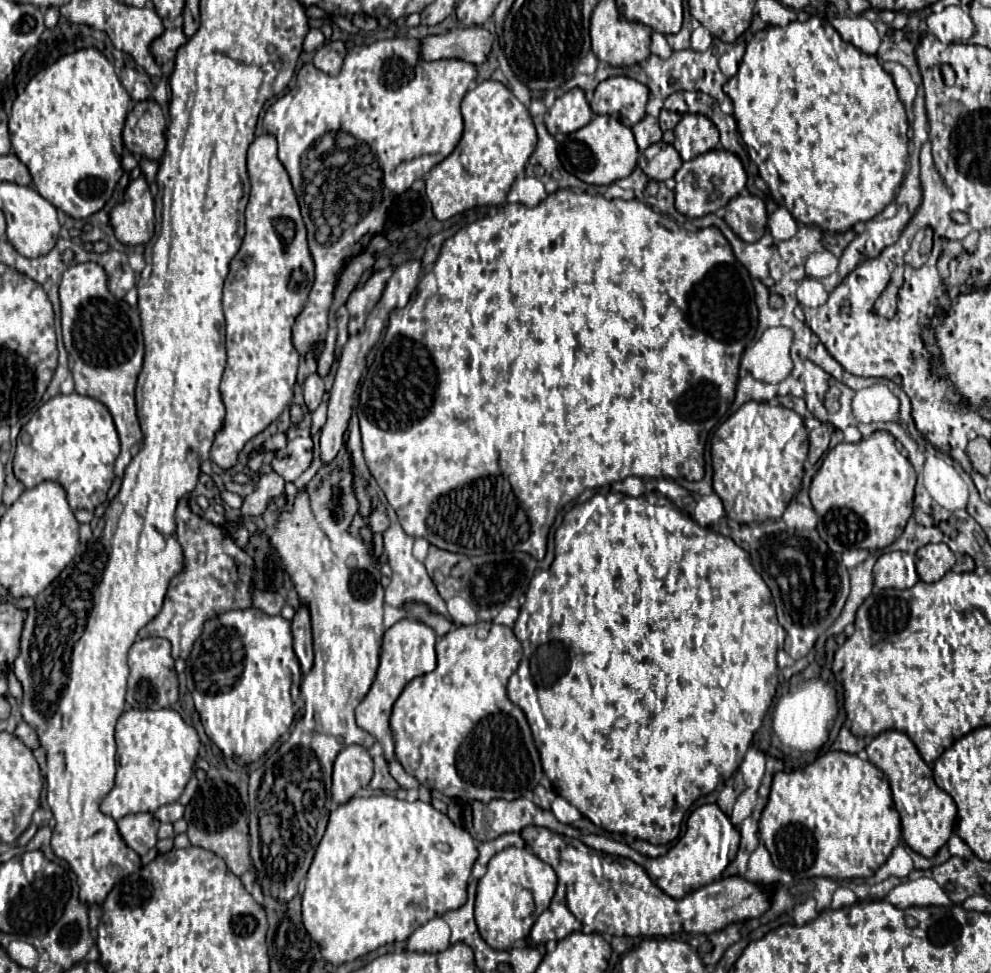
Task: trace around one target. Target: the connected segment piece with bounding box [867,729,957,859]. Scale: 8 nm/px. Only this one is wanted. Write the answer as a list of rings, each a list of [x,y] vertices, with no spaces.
[[[891,729],[891,731],[877,735],[875,739],[869,741],[867,755],[869,755],[869,761],[875,767],[879,767],[889,779],[893,801],[901,815],[903,841],[915,853],[931,859],[949,841],[953,833],[953,823],[957,817],[955,801],[941,787],[935,785],[931,767],[921,759],[917,747],[905,733]]]

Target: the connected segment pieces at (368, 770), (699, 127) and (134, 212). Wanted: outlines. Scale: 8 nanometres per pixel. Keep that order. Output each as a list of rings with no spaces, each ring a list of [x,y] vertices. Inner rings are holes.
[[[349,745],[339,751],[333,763],[331,795],[337,803],[349,801],[359,789],[367,787],[373,775],[373,761],[365,747]]]
[[[685,113],[674,129],[674,147],[683,161],[719,147],[719,131],[705,115]]]
[[[145,177],[135,179],[123,197],[123,203],[117,203],[109,213],[109,225],[113,225],[115,237],[123,245],[145,245],[155,231],[155,215],[153,215],[153,197],[145,183]]]

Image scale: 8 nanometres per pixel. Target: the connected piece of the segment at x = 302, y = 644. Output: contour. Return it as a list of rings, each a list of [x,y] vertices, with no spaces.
[[[301,605],[301,609],[293,617],[293,649],[301,663],[301,673],[307,675],[313,667],[313,643],[311,643],[311,619],[307,607]]]

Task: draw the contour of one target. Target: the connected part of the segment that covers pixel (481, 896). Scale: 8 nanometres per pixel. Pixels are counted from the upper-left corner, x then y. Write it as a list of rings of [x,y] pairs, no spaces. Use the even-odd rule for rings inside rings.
[[[509,847],[499,851],[489,865],[487,873],[479,879],[475,899],[475,919],[481,937],[495,951],[507,951],[511,945],[529,935],[537,917],[549,907],[557,889],[555,871],[529,849]]]

